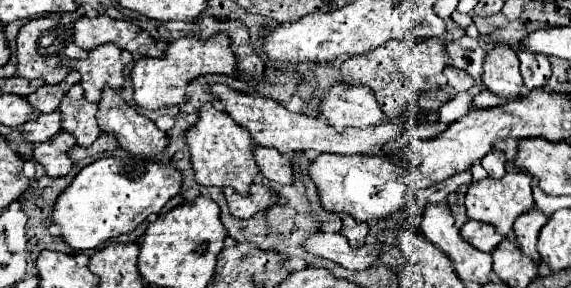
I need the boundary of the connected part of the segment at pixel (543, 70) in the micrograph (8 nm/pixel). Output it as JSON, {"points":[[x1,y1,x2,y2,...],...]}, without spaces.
{"points":[[517,50,517,58,521,62,523,82,529,90,543,88,551,76,551,66,545,54,533,54,529,50]]}

